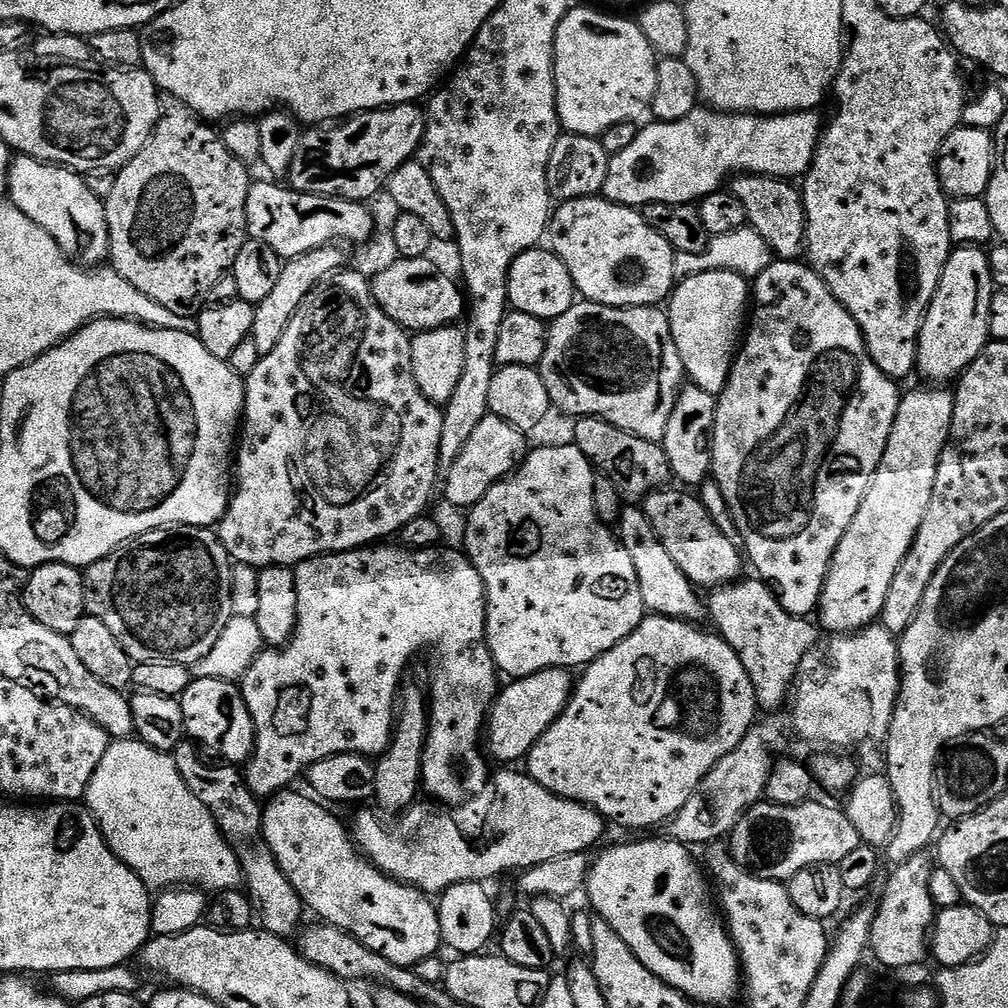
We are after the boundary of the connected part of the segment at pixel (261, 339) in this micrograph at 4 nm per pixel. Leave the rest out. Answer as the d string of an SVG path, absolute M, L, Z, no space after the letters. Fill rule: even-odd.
M329 246L327 248L319 248L318 250L310 250L310 254L302 254L298 258L287 261L284 264L282 274L278 278L278 283L274 286L274 290L270 293L261 304L256 305L256 313L254 314L254 326L252 327L251 339L254 346L258 346L261 356L270 354L270 350L274 350L274 346L278 346L278 342L282 338L282 334L286 330L286 326L290 326L290 322L294 318L294 314L300 309L302 301L315 290L327 276L333 276L345 267L344 252L340 246Z

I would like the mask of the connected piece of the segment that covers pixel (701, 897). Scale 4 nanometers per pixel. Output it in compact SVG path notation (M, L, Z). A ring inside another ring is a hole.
M674 839L636 840L633 844L616 844L591 861L586 893L599 919L605 920L622 942L663 982L678 990L693 1005L728 1004L737 999L742 988L740 959L732 945L726 921L717 905L708 897L710 884L692 857L693 849Z

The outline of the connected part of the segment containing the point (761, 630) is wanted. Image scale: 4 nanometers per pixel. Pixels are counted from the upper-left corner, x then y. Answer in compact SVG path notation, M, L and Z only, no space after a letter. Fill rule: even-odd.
M751 579L715 589L709 595L712 597L707 597L706 612L710 620L712 616L711 627L738 654L742 666L746 666L757 705L772 712L768 714L776 714L780 707L780 711L785 707L796 678L805 667L804 655L815 650L822 632L811 619L795 616L783 608L765 581Z

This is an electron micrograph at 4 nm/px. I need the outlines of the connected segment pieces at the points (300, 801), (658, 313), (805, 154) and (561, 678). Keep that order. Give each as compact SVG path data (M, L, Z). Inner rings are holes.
M292 791L279 792L265 803L261 813L261 837L305 907L318 915L315 917L323 923L350 933L368 949L399 967L415 969L422 958L437 955L441 951L439 948L442 948L442 937L440 914L433 897L421 892L419 888L392 879L374 867L357 850L345 823L343 826L334 818L323 803L309 795Z
M577 302L572 305L570 310L566 310L566 314L562 314L557 320L551 321L548 329L548 342L546 350L542 354L538 365L538 371L542 382L546 382L546 390L552 399L553 409L565 412L571 418L579 418L582 416L599 416L601 420L610 422L614 426L618 426L618 430L626 430L632 436L637 436L643 440L663 441L666 434L666 426L670 422L673 410L676 409L678 399L677 389L660 388L660 379L664 376L664 359L676 356L676 347L674 346L674 338L670 330L670 322L668 321L667 311L663 307L653 306L634 306L633 308L615 308L614 306L602 306L601 304L590 304L587 302Z
M698 106L686 118L678 118L678 122L651 122L640 128L638 138L626 146L618 155L611 157L608 161L608 173L604 183L603 199L613 200L616 204L625 204L627 208L639 209L645 204L696 204L704 197L721 191L733 178L747 174L749 176L774 176L777 178L797 178L803 177L808 169L812 167L812 159L816 153L816 147L820 141L822 131L822 120L820 124L819 111L811 112L782 112L778 116L754 116L750 112L718 112L714 108Z
M547 668L538 674L530 674L522 676L508 682L508 685L499 689L498 695L492 702L492 709L488 711L486 717L486 752L493 761L501 760L501 765L512 766L515 760L523 761L527 757L528 752L538 742L538 738L542 734L546 734L546 730L550 730L550 726L561 716L566 710L568 700L572 696L574 687L574 676L567 668Z

